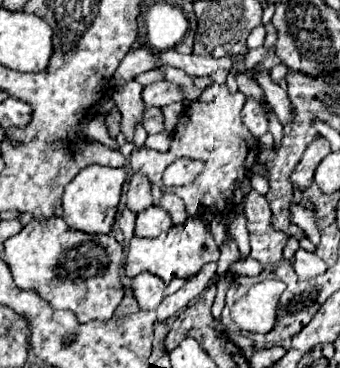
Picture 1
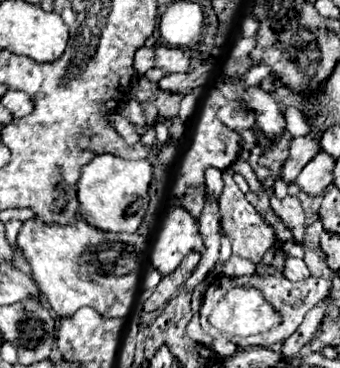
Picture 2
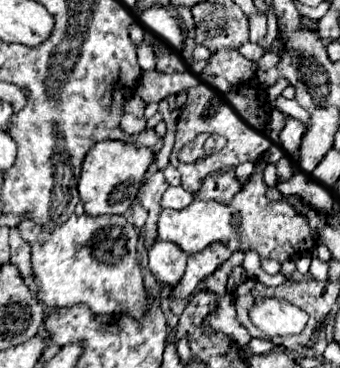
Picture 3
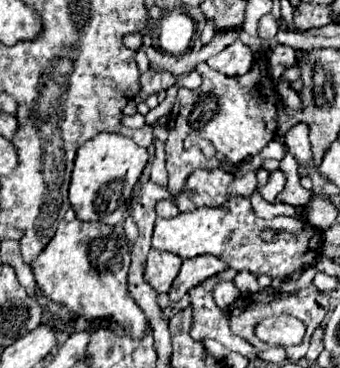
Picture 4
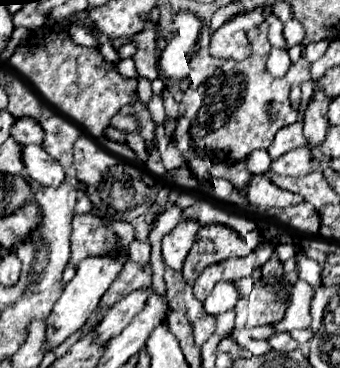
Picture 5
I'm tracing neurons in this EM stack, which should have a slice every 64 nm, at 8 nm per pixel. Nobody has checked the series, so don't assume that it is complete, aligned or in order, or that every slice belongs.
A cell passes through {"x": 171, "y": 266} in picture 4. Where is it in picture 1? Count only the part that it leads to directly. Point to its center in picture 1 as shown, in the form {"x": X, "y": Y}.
{"x": 150, "y": 293}

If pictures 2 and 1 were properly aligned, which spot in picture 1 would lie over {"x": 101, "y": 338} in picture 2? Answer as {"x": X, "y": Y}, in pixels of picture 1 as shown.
{"x": 84, "y": 339}

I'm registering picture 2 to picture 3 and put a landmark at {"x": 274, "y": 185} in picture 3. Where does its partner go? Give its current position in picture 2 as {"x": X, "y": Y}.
{"x": 245, "y": 187}

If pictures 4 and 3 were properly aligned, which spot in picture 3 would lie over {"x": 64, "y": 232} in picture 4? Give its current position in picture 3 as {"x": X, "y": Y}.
{"x": 73, "y": 226}

